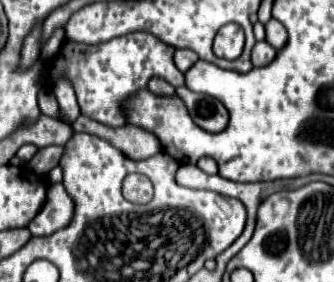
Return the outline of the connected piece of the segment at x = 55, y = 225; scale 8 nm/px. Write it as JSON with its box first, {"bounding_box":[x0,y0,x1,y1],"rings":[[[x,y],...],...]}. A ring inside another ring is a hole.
{"bounding_box":[27,183,73,235],"rings":[[[63,183],[47,187],[47,201],[37,217],[27,225],[31,235],[51,235],[63,229],[73,219],[73,199],[65,191]]]}

